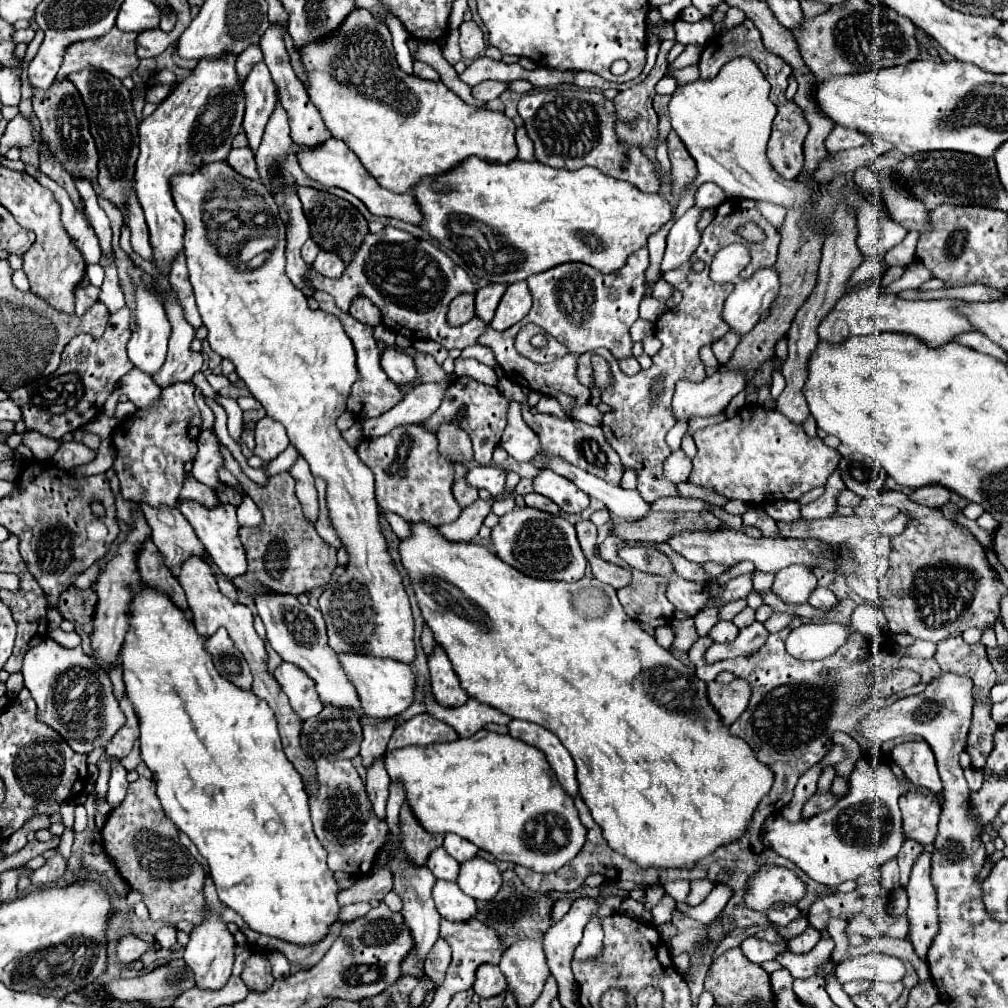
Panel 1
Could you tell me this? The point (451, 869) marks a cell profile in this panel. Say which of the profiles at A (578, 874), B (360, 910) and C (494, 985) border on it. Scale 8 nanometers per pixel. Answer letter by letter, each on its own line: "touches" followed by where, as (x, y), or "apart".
A: apart
B: apart
C: apart

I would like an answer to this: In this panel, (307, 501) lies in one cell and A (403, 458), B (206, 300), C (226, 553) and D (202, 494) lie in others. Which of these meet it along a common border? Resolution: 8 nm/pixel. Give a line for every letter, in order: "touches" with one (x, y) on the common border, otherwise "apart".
A: apart
B: touches (308, 465)
C: apart
D: apart

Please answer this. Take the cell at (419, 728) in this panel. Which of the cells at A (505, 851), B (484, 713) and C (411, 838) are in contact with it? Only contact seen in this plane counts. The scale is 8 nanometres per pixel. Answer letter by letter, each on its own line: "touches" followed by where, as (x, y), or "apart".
A: touches (422, 746)
B: touches (444, 722)
C: apart

